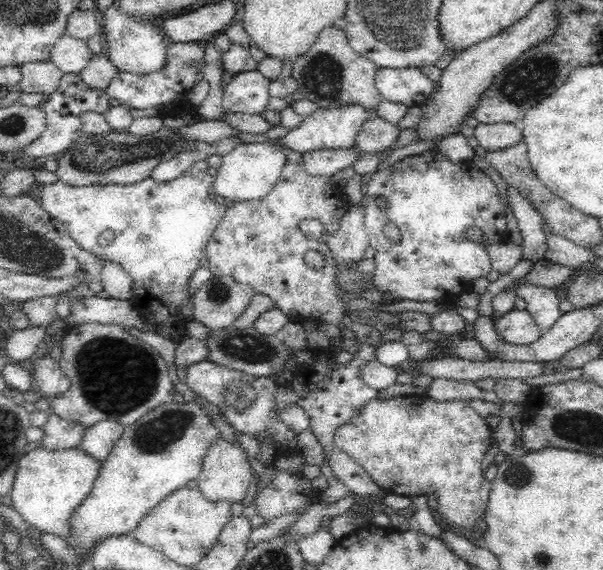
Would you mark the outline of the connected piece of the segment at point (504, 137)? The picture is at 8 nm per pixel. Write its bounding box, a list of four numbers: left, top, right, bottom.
[473,123,523,152]

